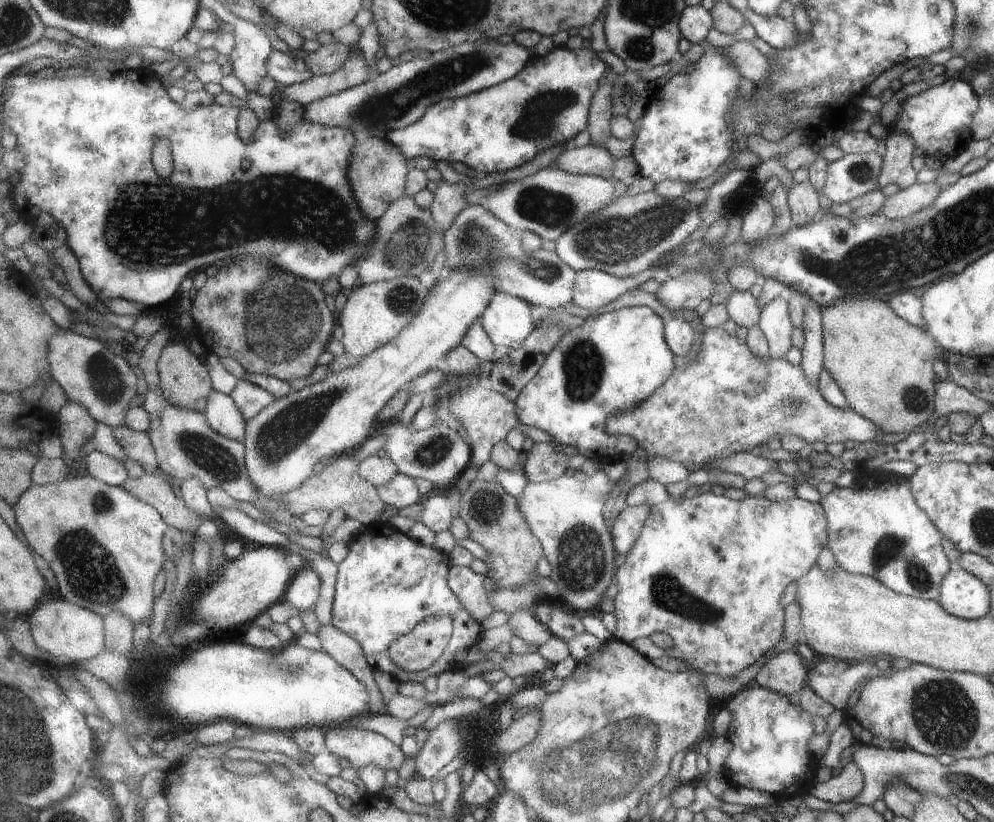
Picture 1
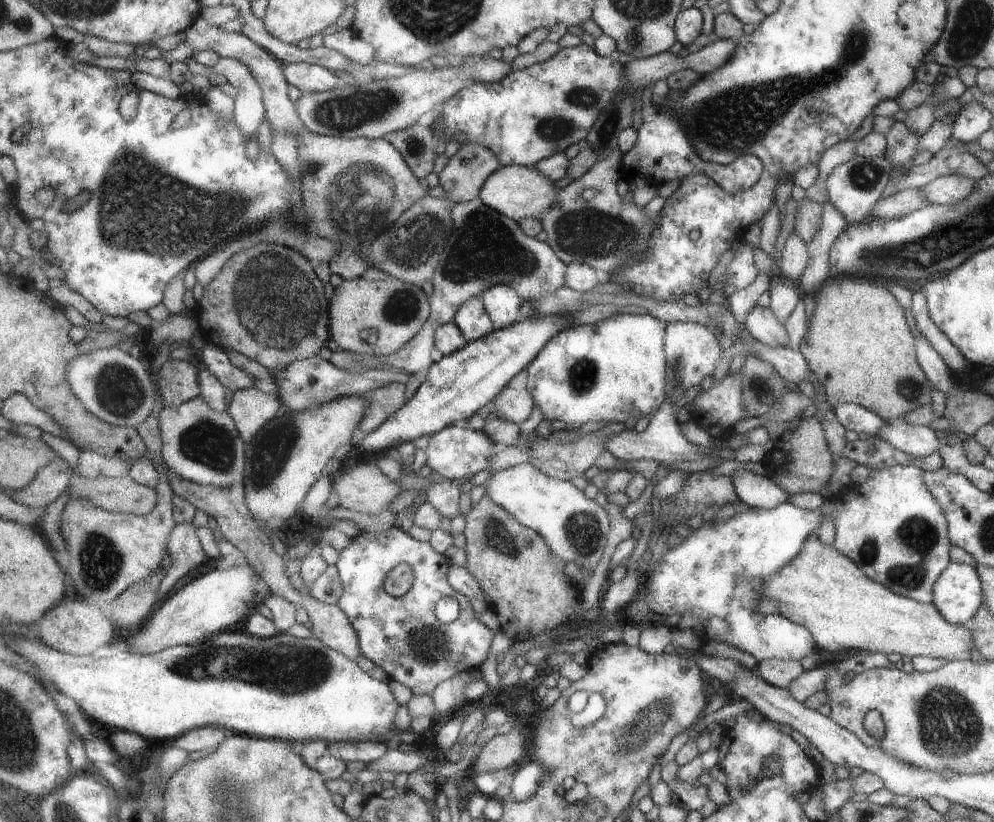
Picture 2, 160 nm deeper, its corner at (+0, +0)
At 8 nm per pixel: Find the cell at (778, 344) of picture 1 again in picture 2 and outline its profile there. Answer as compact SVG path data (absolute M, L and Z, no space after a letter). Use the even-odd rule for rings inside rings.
M777 278L774 279L772 285L768 288L767 308L775 316L775 320L779 324L783 324L785 318L795 309L800 298L796 284Z

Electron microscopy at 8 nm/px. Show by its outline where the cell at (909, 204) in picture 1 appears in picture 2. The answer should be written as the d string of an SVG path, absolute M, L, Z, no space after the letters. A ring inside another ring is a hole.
M944 175L919 186L919 194L930 204L955 204L975 188L975 181L963 176Z

